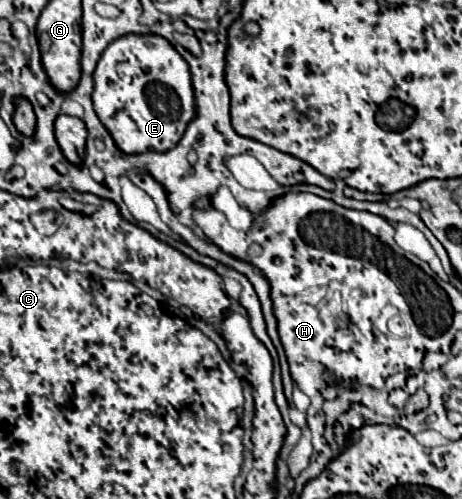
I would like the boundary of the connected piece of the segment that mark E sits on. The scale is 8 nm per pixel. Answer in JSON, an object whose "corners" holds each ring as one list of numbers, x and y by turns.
{"corners":[[125,34,113,40,103,50,93,80,95,80,93,90,95,112,103,122,103,126,109,130,115,146,125,154,141,154,147,150,167,152,181,140,181,132,187,128,189,120,193,120,195,96,191,86,189,64,171,46,171,42,159,34]]}

